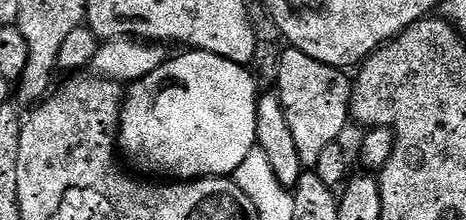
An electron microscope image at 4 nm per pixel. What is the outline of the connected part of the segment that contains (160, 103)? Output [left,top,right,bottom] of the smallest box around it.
[119,49,257,181]

